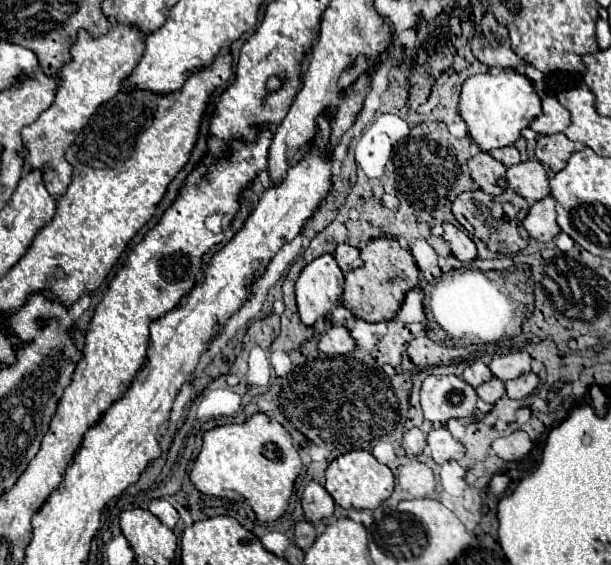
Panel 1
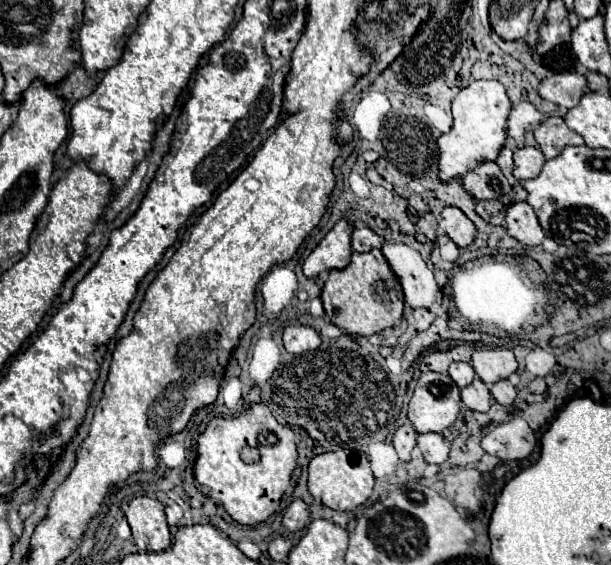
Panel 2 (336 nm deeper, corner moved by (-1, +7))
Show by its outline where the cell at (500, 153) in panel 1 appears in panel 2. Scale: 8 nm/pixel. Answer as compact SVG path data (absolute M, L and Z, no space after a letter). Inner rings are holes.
M504 146L504 148L500 150L500 156L496 158L496 164L500 166L500 170L502 170L502 172L504 172L504 176L510 180L510 184L512 184L512 186L518 186L518 184L520 184L520 182L512 176L514 162L512 162L512 150L510 150L510 148L506 148L506 146Z

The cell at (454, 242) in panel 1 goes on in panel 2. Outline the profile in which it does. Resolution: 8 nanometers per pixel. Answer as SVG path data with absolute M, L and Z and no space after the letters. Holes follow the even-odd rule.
M444 208L442 214L438 216L438 226L460 248L470 246L476 238L476 226L458 208Z

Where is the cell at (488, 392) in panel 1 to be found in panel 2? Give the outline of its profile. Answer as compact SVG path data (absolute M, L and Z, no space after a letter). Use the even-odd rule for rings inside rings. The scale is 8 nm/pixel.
M476 376L474 382L466 388L462 388L462 402L464 406L468 406L470 410L478 410L478 412L488 412L492 406L492 394L488 390L488 386Z

